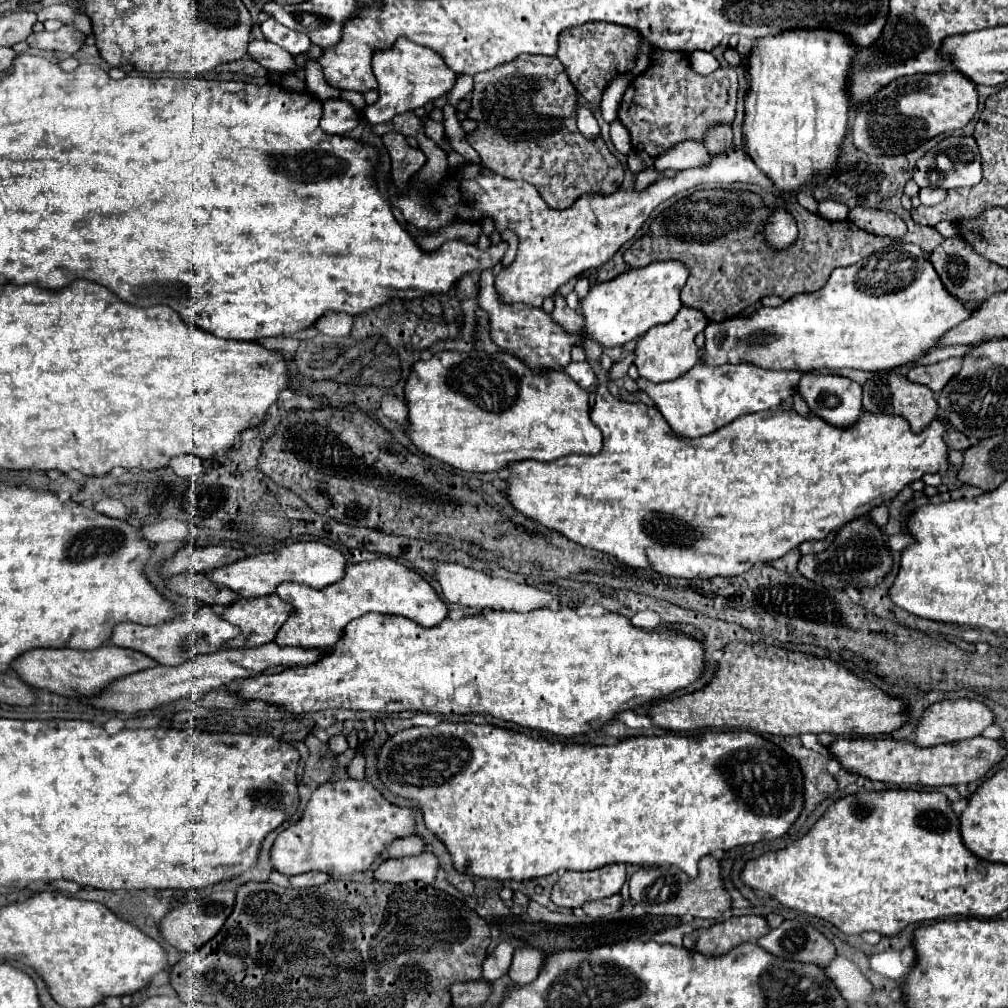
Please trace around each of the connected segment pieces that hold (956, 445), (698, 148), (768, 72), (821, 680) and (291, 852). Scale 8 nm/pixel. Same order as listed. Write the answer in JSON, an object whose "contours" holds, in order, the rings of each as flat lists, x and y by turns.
{"contours":[[[955,429,947,431,947,443,949,443,949,449,959,449,959,451,965,451,971,445,969,439,965,435,957,433]],[[681,143,673,149,669,149,667,153,659,155,655,159,655,165,653,169,663,173,667,169,673,169,673,171,685,171,685,169,693,169,693,167,707,167,711,163,711,157,707,153,707,149,701,145,701,143]],[[791,29,777,37,765,37,753,43,747,55,749,89,745,93,743,141,753,163,773,181,779,193,797,193,805,185,825,183,825,175,837,163,847,123,849,123,849,67,855,45,847,35,825,29]],[[727,643,721,659,715,663,715,675,703,689,653,703,649,717,653,725,669,731,699,731,699,729,745,729,753,733,771,735,803,735,803,733,833,733,833,735,885,735,899,729,907,717,903,715,905,703,885,695,867,679,859,679,845,667,831,659,819,659,805,653,793,653,783,647,765,643]],[[339,779,333,783,323,783,317,787,317,791,311,795,301,819,293,825,289,825,285,831,281,831,271,847,271,867,279,871,281,875,299,875,307,871,323,871,335,879,359,873,371,867,375,857,385,851,385,847,399,839,411,835,415,825,415,815,407,807,395,807,391,805,369,781,353,781,353,779]]]}

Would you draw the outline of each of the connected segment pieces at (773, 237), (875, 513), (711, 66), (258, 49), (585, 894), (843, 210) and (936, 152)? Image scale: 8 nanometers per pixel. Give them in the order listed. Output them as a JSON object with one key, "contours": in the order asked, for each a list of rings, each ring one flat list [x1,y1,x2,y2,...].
{"contours":[[[775,205,773,215,769,217,769,223,765,223,765,239,773,251,781,251,797,239,797,223,787,213,785,205]],[[881,505,881,507,875,507,873,511,867,513,867,519,873,523,873,525,879,525,883,527,887,523,887,505]],[[695,51,693,55,689,55,689,67,693,67,697,75,709,75,719,67,719,61,713,57,713,53]],[[251,41,247,47,249,55,253,57,255,63,265,67,267,71,279,71,279,73,289,73,295,69,295,59,289,55,283,47,277,47,269,41]],[[605,865,593,871,565,871,553,887,551,899,559,907,581,907,587,901,611,897,621,891,627,881,627,865]],[[827,199,827,201,819,203,819,213,821,213,821,217,825,217,829,221,843,221,843,219,847,219,849,207,845,207,843,203]],[[957,135,943,139,925,157,921,157,913,169,913,181,919,187,943,187,943,189,973,187,981,181,981,177,983,177,981,175,981,157,979,157,975,139,973,137,957,137]]]}

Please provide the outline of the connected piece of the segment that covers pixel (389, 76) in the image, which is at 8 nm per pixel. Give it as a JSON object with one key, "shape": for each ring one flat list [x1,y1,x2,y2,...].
{"shape":[[399,37,393,49,379,51,373,55,373,73,379,81,379,101,363,109,365,119,373,125,387,123,395,115,413,111,429,101,447,95,459,77,455,71,449,71,449,67,445,67,445,61,441,59,441,55,437,55,437,51,421,47,405,37]]}

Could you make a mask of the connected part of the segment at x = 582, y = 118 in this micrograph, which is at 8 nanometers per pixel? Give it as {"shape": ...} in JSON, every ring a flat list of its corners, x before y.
{"shape":[[579,105,579,111,577,111,577,127,581,131,581,135,585,135,587,139,599,139,601,133,599,133,599,125,597,125,597,119,593,117,593,113]]}

